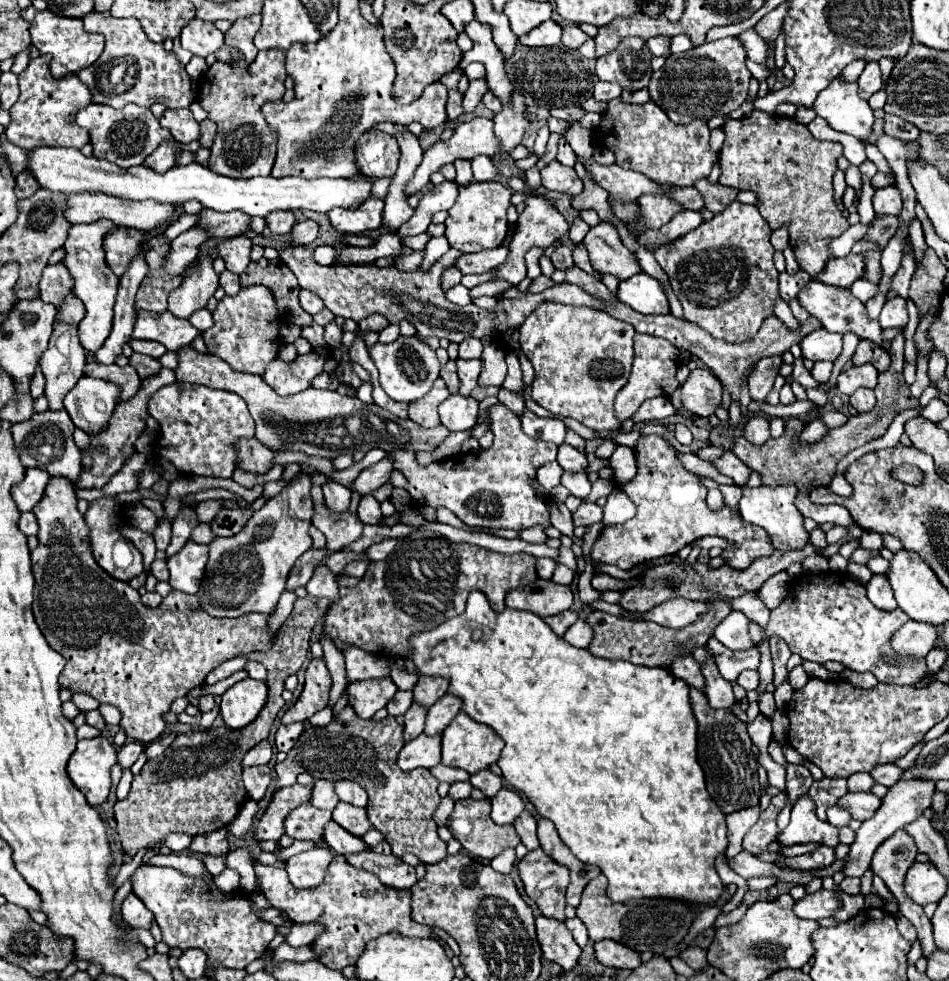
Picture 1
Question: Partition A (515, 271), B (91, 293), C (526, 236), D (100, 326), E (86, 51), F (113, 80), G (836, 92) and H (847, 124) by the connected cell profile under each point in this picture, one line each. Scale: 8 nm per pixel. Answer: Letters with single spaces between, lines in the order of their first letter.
A C
B D
E
F
G H

